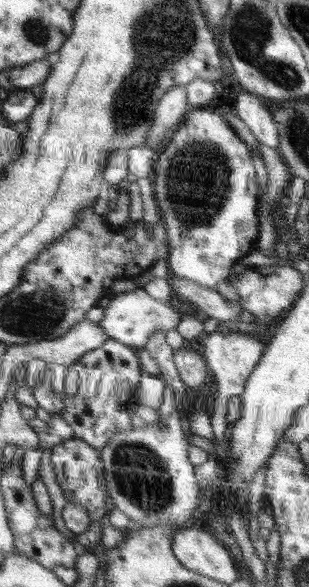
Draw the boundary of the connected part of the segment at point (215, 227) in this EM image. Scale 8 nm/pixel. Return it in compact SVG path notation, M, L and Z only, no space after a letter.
M193 109L184 116L182 123L175 128L174 131L169 133L166 142L158 151L156 164L153 170L153 190L155 193L155 200L157 201L158 211L160 212L160 218L165 222L165 228L167 228L168 234L168 267L171 273L186 280L192 280L199 286L209 286L218 290L227 300L235 301L238 296L234 292L234 288L228 283L228 278L232 272L234 265L239 262L239 259L247 254L255 251L257 248L256 240L258 239L257 224L257 209L259 207L259 194L256 186L256 172L253 166L253 160L251 160L251 150L245 146L245 142L241 142L237 138L237 134L233 132L233 128L221 118L217 116L215 112L211 110L196 110Z

